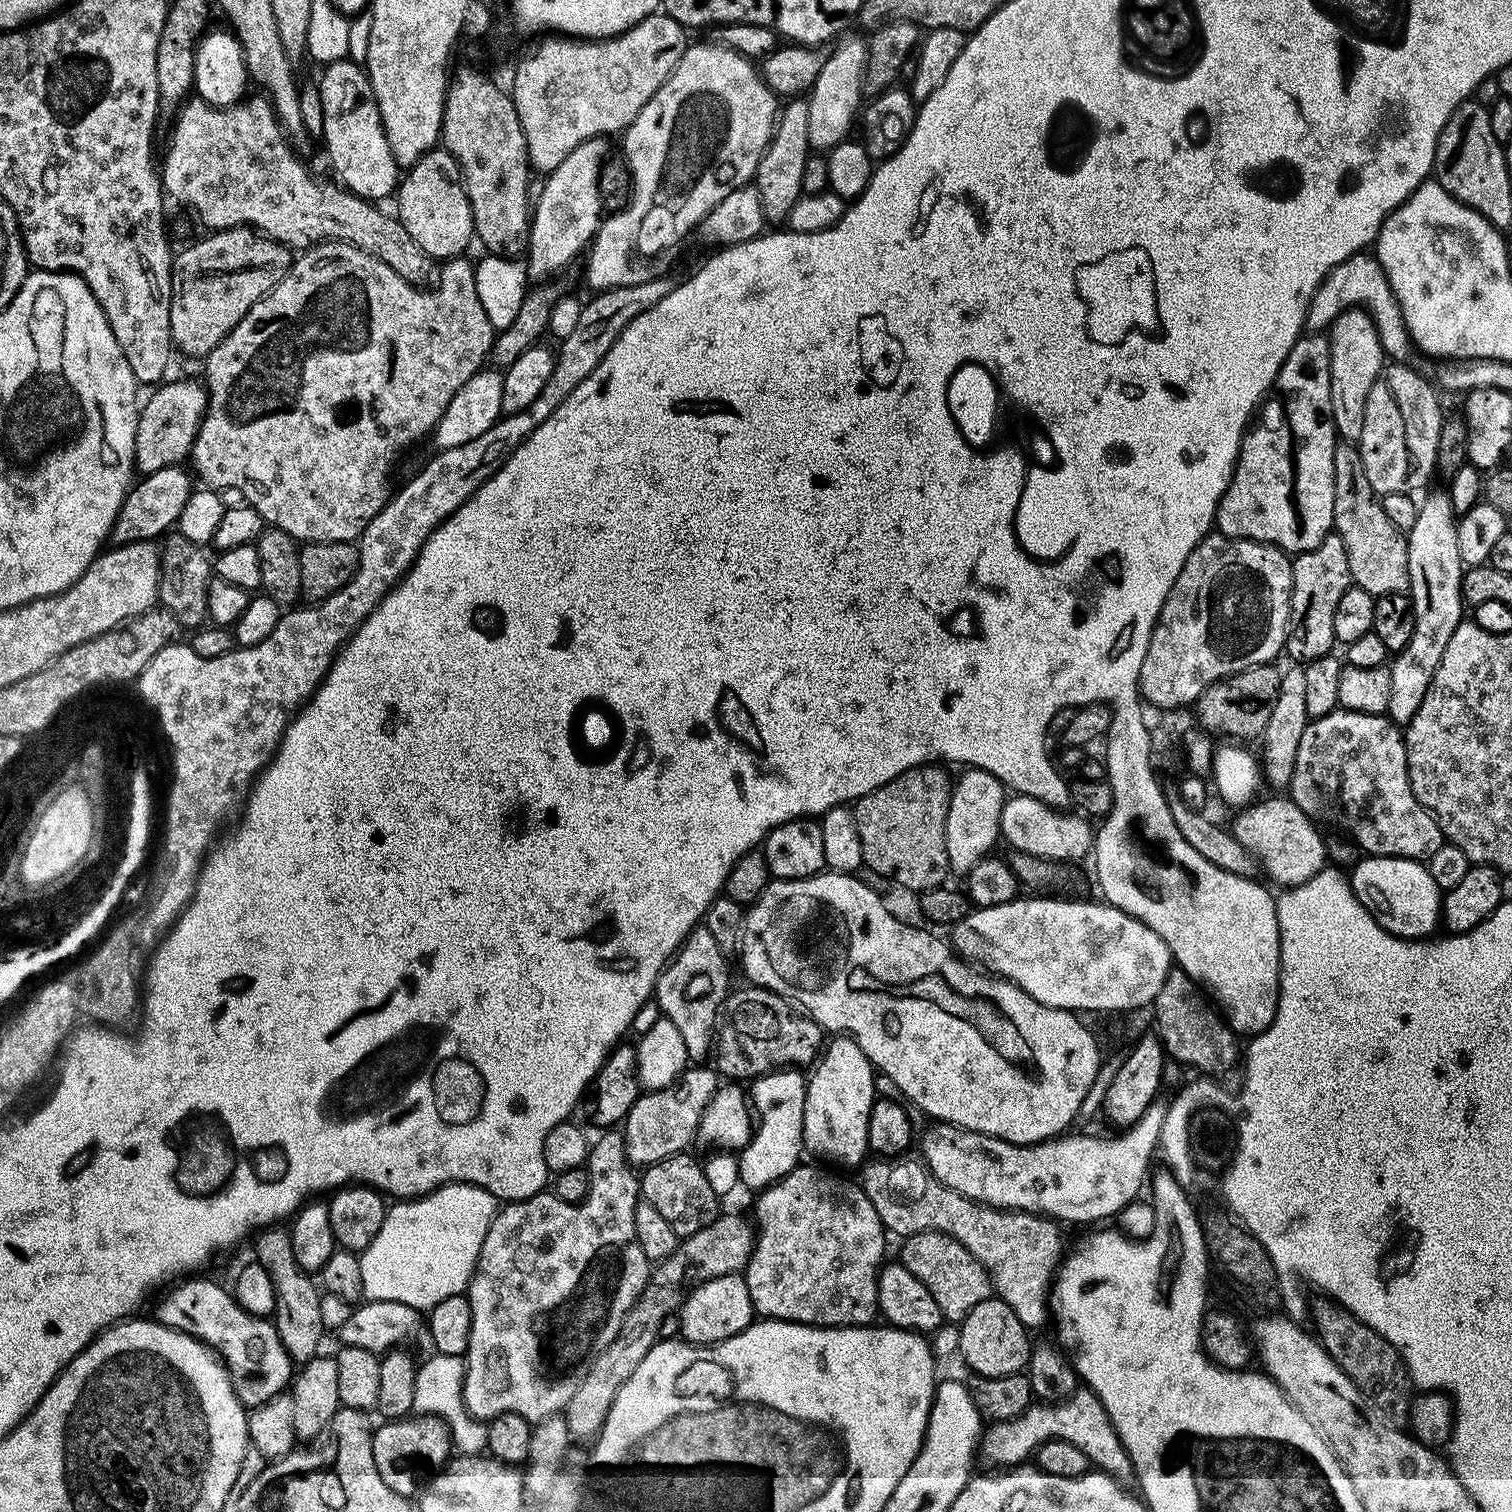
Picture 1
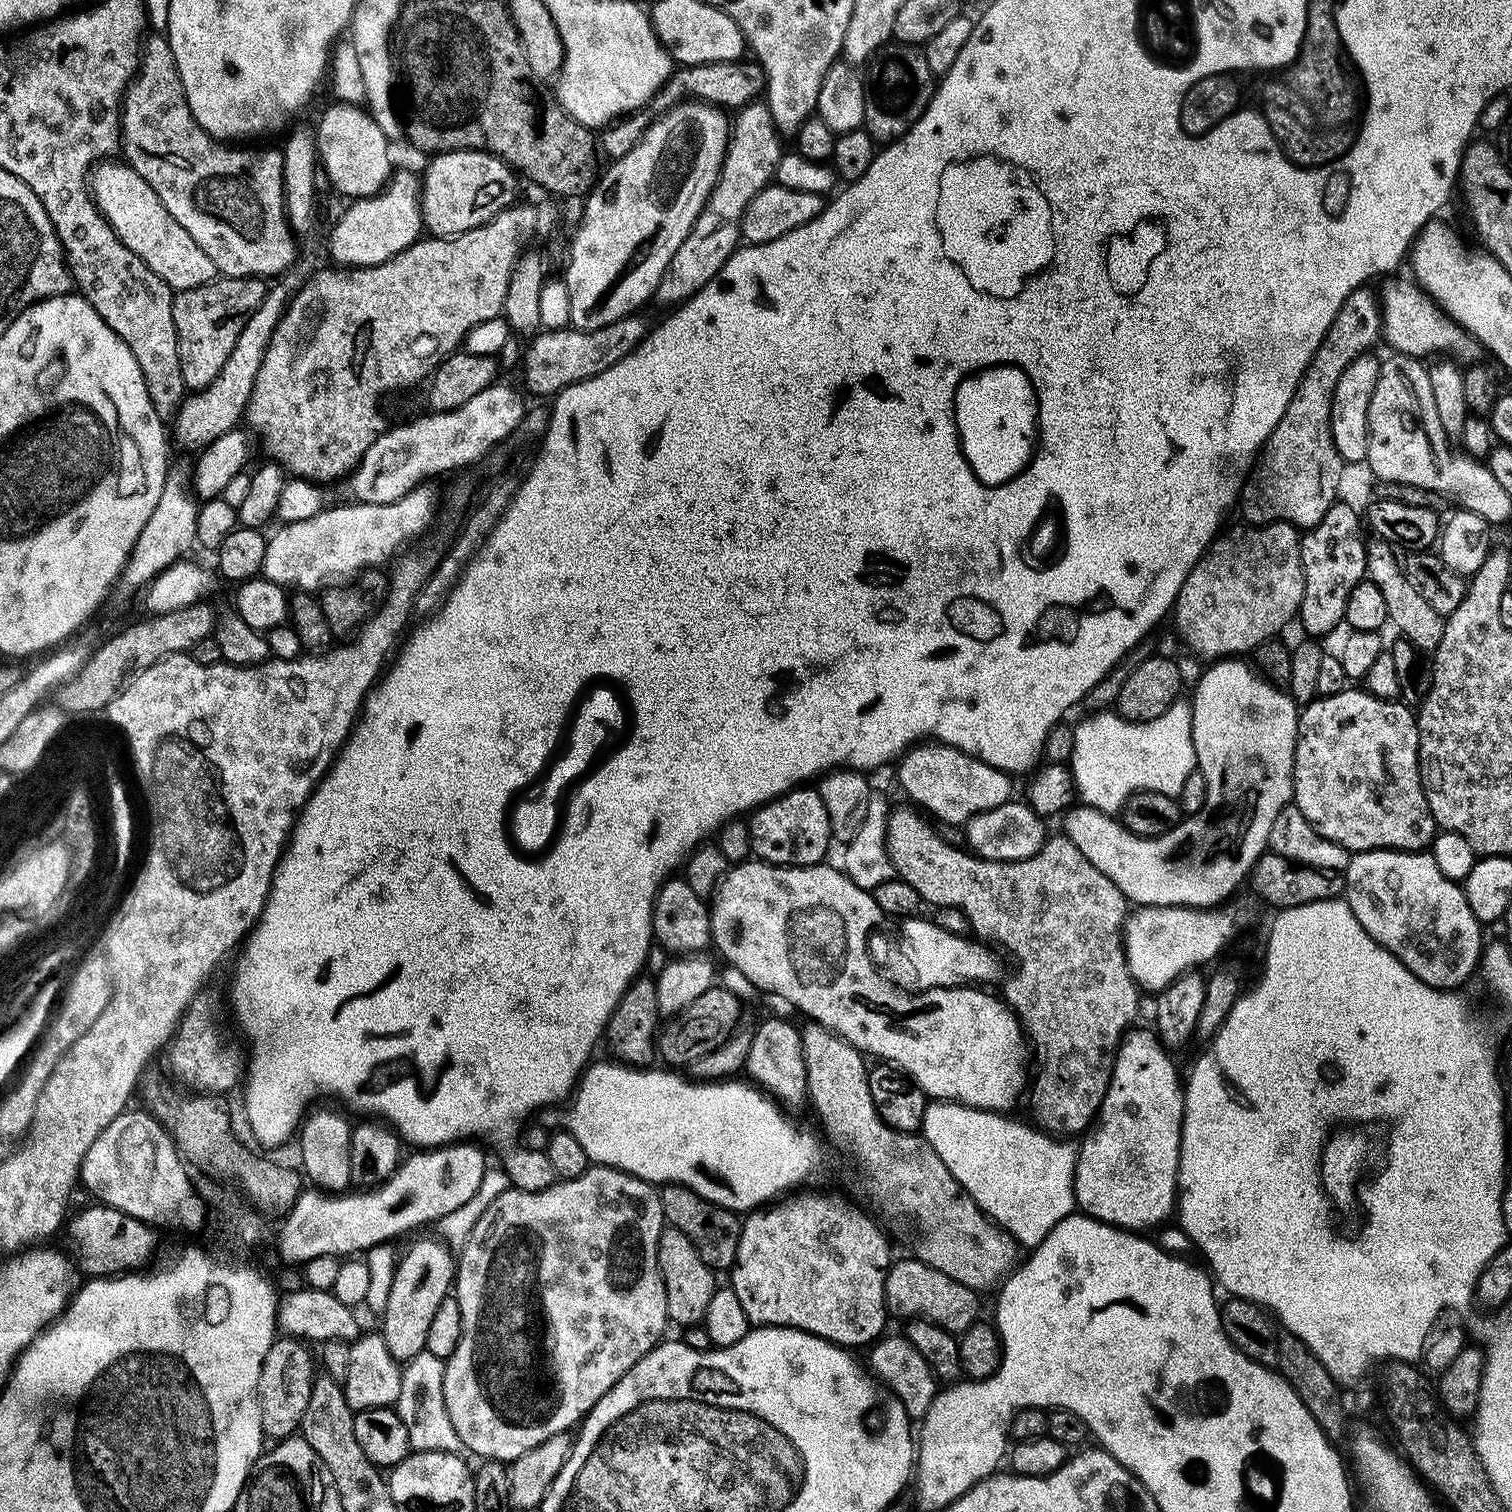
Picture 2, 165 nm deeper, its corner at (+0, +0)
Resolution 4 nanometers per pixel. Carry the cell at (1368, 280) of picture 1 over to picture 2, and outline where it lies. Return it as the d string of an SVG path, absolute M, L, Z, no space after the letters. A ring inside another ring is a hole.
M1396 274L1385 279L1383 281L1385 284L1378 288L1380 330L1383 343L1385 345L1388 343L1392 347L1393 353L1402 356L1417 358L1432 356L1431 358L1436 358L1441 354L1451 354L1460 362L1479 361L1482 349L1478 341L1464 331L1459 324L1455 324L1451 317L1444 312L1444 309L1416 283L1415 279L1409 278L1407 275L1405 275L1406 277L1400 275Z

